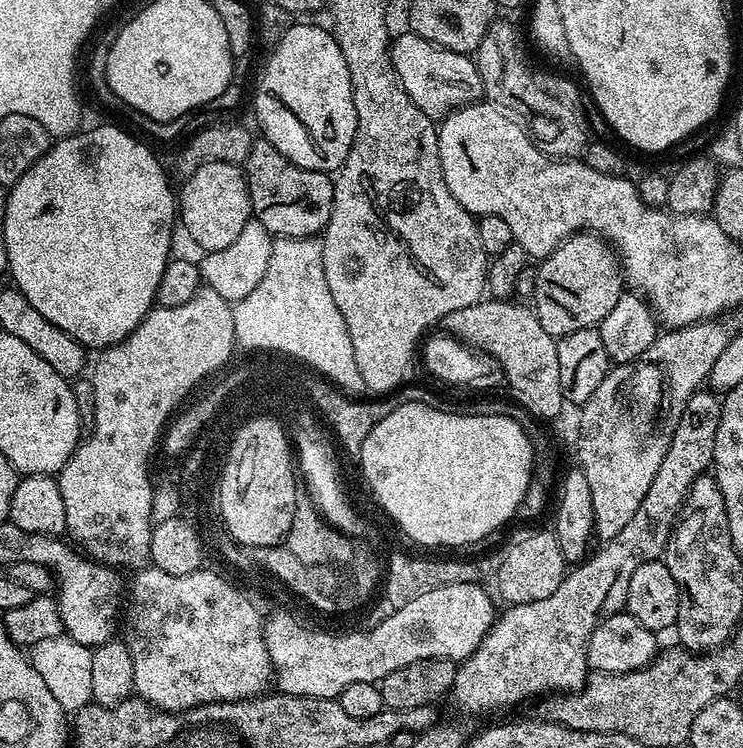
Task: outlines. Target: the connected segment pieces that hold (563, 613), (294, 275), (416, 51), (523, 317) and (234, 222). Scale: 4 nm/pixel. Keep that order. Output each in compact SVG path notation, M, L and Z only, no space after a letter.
M698 390L686 402L674 438L670 438L670 450L666 450L666 458L662 458L662 466L658 466L658 474L654 474L654 482L650 482L642 506L634 510L634 518L630 518L614 538L603 541L597 552L595 549L587 559L577 563L573 567L576 569L565 575L550 598L505 607L486 638L482 638L478 650L459 661L450 700L462 711L504 712L535 696L543 698L549 694L580 691L590 675L590 634L601 620L625 611L626 590L630 590L634 570L638 570L642 562L663 557L690 486L712 467L722 400L715 391L704 391Z
M316 238L273 239L272 257L266 274L245 300L234 304L232 313L236 348L245 348L248 352L276 352L272 354L279 354L289 361L307 366L345 393L360 394L358 392L365 391L362 370L358 370L358 362L354 362L354 346L350 342L350 330L346 330L342 310L338 310L334 294L330 294L330 286L326 284L323 249L323 243Z
M404 30L400 37L390 44L392 65L400 79L400 87L406 95L433 120L439 122L468 104L477 103L484 96L482 78L471 55L440 48L434 42L422 38L417 32Z
M481 298L475 304L462 306L462 310L453 310L446 314L442 328L447 335L461 340L468 348L477 353L491 356L500 363L503 379L506 384L516 391L515 399L529 414L540 422L552 420L563 408L566 401L562 394L562 378L558 374L558 343L557 337L546 334L542 330L542 322L538 322L535 311L531 307L523 308L515 299L497 300L495 298Z
M206 162L206 166L193 168L192 173L183 181L184 189L178 192L178 220L188 231L188 236L201 248L201 253L224 250L242 233L248 220L253 219L252 203L248 193L248 180L243 167L226 162Z

